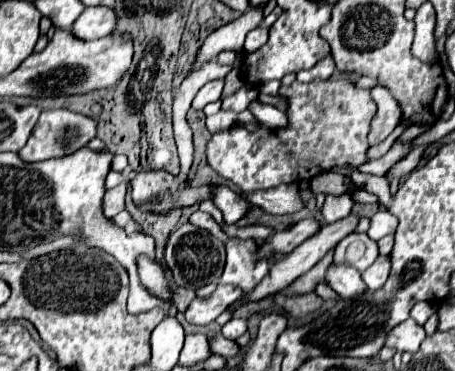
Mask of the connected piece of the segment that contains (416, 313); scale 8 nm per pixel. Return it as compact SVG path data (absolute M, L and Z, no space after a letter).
M416 303L414 309L412 309L412 313L410 313L410 317L412 317L418 325L424 325L434 311L436 311L436 305L432 305L432 303Z

